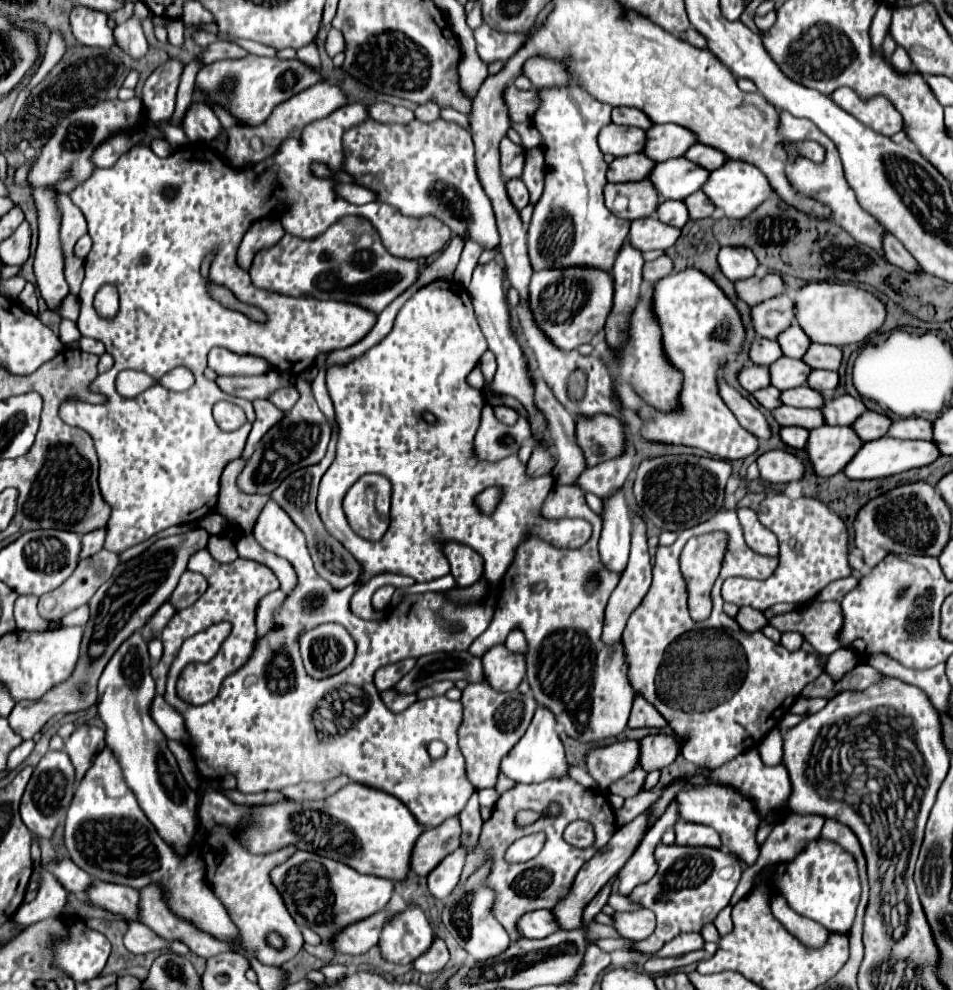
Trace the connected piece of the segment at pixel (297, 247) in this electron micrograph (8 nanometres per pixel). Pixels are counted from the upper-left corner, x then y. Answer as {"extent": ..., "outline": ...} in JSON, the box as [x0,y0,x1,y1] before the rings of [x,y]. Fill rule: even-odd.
{"extent":[251,215,419,315],"outline":[[[357,215],[343,217],[315,239],[301,239],[285,233],[279,243],[261,249],[251,265],[251,279],[261,289],[293,297],[357,303],[377,315],[409,289],[417,275],[419,263],[393,257],[383,247],[377,229]]]}

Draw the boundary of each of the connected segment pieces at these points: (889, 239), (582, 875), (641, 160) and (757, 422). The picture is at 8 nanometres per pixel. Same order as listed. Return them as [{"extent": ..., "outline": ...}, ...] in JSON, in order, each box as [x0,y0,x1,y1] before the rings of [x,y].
[{"extent":[885,233,923,273],"outline":[[[891,233],[885,235],[885,255],[887,255],[889,263],[893,263],[895,267],[899,267],[907,273],[923,273],[921,265],[913,259],[913,255]]]},{"extent":[553,811,647,931],"outline":[[[647,811],[641,813],[637,819],[633,819],[629,825],[621,827],[615,831],[613,839],[609,841],[609,845],[597,849],[597,853],[593,855],[591,861],[587,861],[581,871],[575,875],[575,881],[569,889],[569,893],[565,895],[565,899],[561,899],[557,903],[557,907],[553,907],[553,917],[555,917],[555,923],[559,925],[559,929],[563,931],[571,931],[571,929],[577,929],[577,927],[583,927],[581,923],[581,915],[583,915],[583,909],[587,907],[587,903],[599,893],[599,889],[625,865],[625,861],[629,861],[629,857],[635,853],[635,849],[639,847],[641,839],[645,837],[647,833]]]},{"extent":[607,153,655,183],"outline":[[[633,153],[625,157],[615,157],[613,163],[609,165],[607,179],[611,183],[627,183],[627,181],[641,181],[647,179],[649,171],[655,167],[655,163],[643,155],[643,153]]]},{"extent":[717,377,771,443],"outline":[[[723,377],[717,379],[717,391],[719,391],[723,403],[731,409],[731,413],[741,423],[741,427],[745,427],[751,435],[757,435],[759,443],[765,443],[771,437],[771,429],[767,425],[767,419],[759,411],[759,407],[753,407],[743,395],[739,395],[735,389],[731,389]]]}]

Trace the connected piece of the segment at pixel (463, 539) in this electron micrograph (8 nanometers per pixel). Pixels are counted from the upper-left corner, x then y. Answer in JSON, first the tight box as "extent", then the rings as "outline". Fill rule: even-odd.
{"extent":[317,279,591,585],"outline":[[[437,279],[437,281],[433,281],[433,283],[429,283],[427,287],[423,287],[423,289],[419,289],[403,307],[401,307],[401,311],[397,313],[397,319],[395,319],[395,325],[393,325],[393,331],[379,343],[379,345],[375,345],[373,349],[369,349],[363,357],[359,357],[359,359],[355,359],[353,363],[348,363],[345,367],[329,367],[329,371],[327,371],[327,379],[325,379],[325,383],[327,383],[327,391],[329,391],[329,397],[331,397],[331,401],[333,401],[333,407],[335,407],[335,423],[337,423],[337,427],[339,427],[339,438],[337,439],[337,453],[335,453],[335,461],[331,463],[331,467],[327,469],[327,473],[323,475],[323,479],[321,479],[321,487],[319,487],[319,497],[317,497],[317,511],[319,511],[319,515],[321,515],[321,519],[323,519],[323,523],[325,523],[325,527],[329,527],[329,531],[337,537],[337,539],[341,539],[343,543],[345,543],[345,547],[349,547],[349,551],[355,555],[355,559],[359,559],[361,561],[361,565],[363,565],[363,579],[365,581],[369,581],[371,577],[375,577],[375,575],[379,575],[379,573],[397,573],[397,575],[407,575],[407,577],[413,577],[415,581],[433,581],[433,579],[439,579],[439,577],[443,577],[443,575],[447,575],[449,573],[449,561],[443,557],[443,551],[441,551],[441,543],[443,543],[443,539],[451,539],[451,541],[459,541],[459,543],[465,543],[465,545],[469,545],[469,585],[473,585],[475,581],[479,581],[481,579],[481,575],[485,577],[485,579],[501,579],[503,575],[505,575],[505,571],[509,569],[509,565],[511,565],[511,561],[513,561],[513,555],[515,555],[515,549],[517,549],[517,545],[523,541],[523,537],[525,537],[525,533],[531,533],[531,535],[537,536],[541,539],[545,539],[545,541],[549,541],[549,543],[553,543],[553,545],[557,545],[557,547],[581,547],[583,543],[587,543],[589,541],[589,537],[591,537],[591,525],[587,523],[584,519],[559,519],[557,520],[548,520],[541,516],[541,503],[545,501],[545,497],[549,495],[549,491],[553,489],[553,485],[555,485],[555,479],[553,479],[553,475],[541,475],[541,477],[529,477],[527,475],[527,465],[517,457],[517,455],[509,455],[507,459],[499,459],[499,461],[479,461],[477,457],[475,457],[475,451],[473,451],[473,437],[475,437],[475,431],[477,431],[477,427],[479,427],[479,421],[481,421],[481,409],[483,409],[483,405],[485,405],[485,395],[483,395],[483,391],[479,391],[479,389],[475,389],[475,387],[471,387],[469,383],[467,383],[467,375],[473,371],[473,367],[479,363],[479,359],[481,359],[481,355],[487,351],[487,341],[485,341],[485,335],[481,333],[481,329],[479,329],[479,323],[477,323],[477,319],[475,319],[475,313],[473,313],[473,305],[471,305],[471,299],[469,299],[469,293],[467,293],[467,289],[463,287],[463,285],[459,285],[457,281],[449,281],[449,279]],[[423,411],[431,411],[433,415],[435,415],[435,423],[425,423],[423,419],[421,419],[421,415],[423,415]],[[367,473],[379,473],[379,475],[385,475],[389,481],[391,481],[391,489],[393,489],[393,495],[391,495],[391,523],[389,523],[389,529],[387,529],[387,533],[383,535],[383,539],[381,541],[367,541],[367,539],[361,539],[353,529],[351,529],[351,525],[349,525],[349,521],[347,521],[347,517],[345,517],[345,513],[343,513],[343,509],[341,509],[341,501],[343,501],[343,497],[347,495],[347,491],[349,491],[349,487],[359,479],[359,477],[363,477],[363,475],[367,475]],[[487,487],[499,487],[499,489],[503,489],[503,495],[501,495],[501,501],[499,501],[499,505],[495,507],[495,511],[491,513],[491,515],[485,515],[485,513],[481,513],[479,511],[479,507],[475,505],[475,497],[483,491],[483,489],[487,489]]]}

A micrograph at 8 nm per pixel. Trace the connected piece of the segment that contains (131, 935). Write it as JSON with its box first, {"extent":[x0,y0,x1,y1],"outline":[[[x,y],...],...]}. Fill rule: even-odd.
{"extent":[123,923,189,953],"outline":[[[131,923],[129,931],[123,937],[123,943],[131,953],[149,953],[149,951],[165,951],[165,949],[173,949],[175,953],[189,951],[189,947],[183,941],[165,941],[153,931],[149,931],[149,927],[145,927],[143,923]]]}

